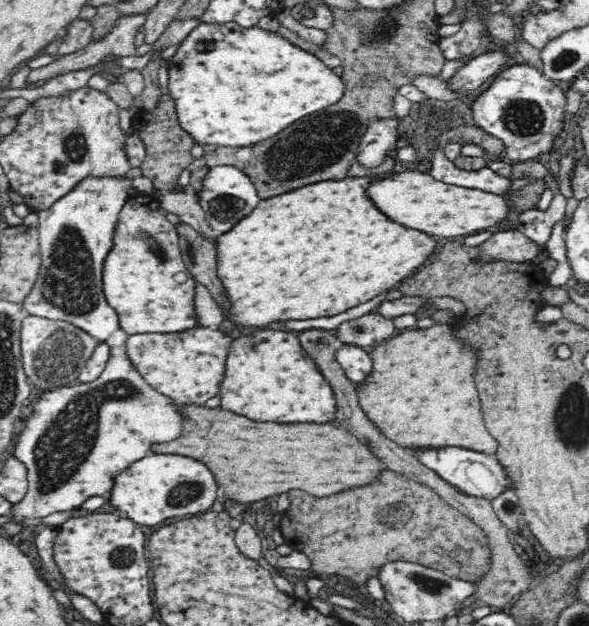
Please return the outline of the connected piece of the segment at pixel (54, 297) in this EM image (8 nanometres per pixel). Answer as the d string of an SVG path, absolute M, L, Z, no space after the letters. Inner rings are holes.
M85 179L71 194L37 213L41 271L31 293L22 301L37 317L61 320L85 331L98 343L97 349L79 371L76 383L95 381L109 359L105 341L121 329L120 317L104 294L104 267L111 255L119 212L128 200L126 183L115 179Z

